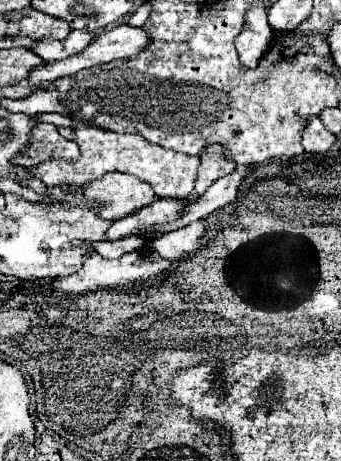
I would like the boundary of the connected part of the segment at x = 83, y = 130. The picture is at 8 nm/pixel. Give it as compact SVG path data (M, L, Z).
M78 126L74 130L74 142L80 148L80 160L78 162L66 162L66 160L50 160L42 162L32 168L16 168L16 176L20 178L38 178L46 186L72 186L82 188L88 180L96 180L108 172L126 172L134 174L138 180L144 180L152 186L154 194L158 198L188 198L194 190L196 182L196 168L198 168L198 156L188 156L176 150L168 150L156 144L150 144L138 134L130 132L106 132L92 126Z

